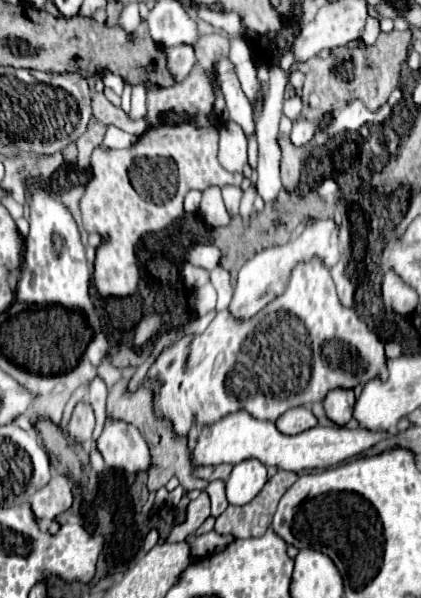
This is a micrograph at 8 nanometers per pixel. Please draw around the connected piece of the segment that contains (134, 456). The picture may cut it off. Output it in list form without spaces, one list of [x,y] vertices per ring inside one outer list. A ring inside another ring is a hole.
[[[108,417],[100,437],[96,439],[96,449],[108,467],[122,469],[128,473],[146,471],[150,465],[150,453],[140,431],[122,421]]]

